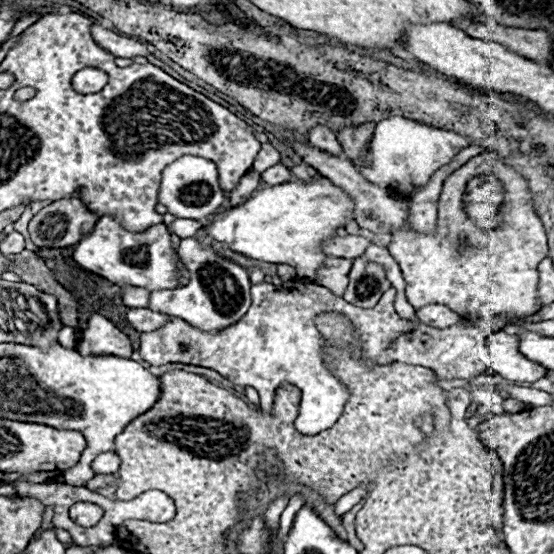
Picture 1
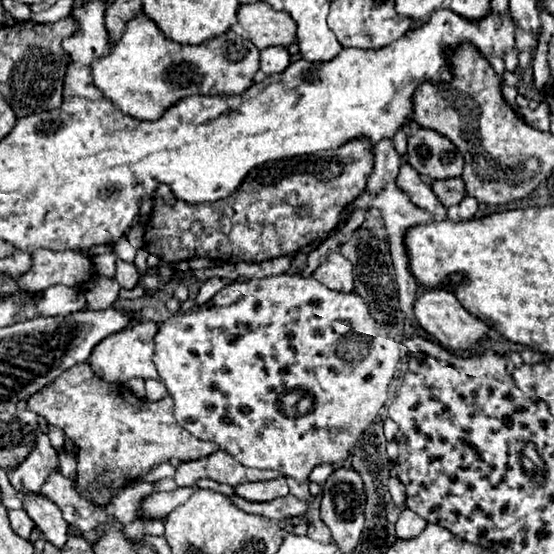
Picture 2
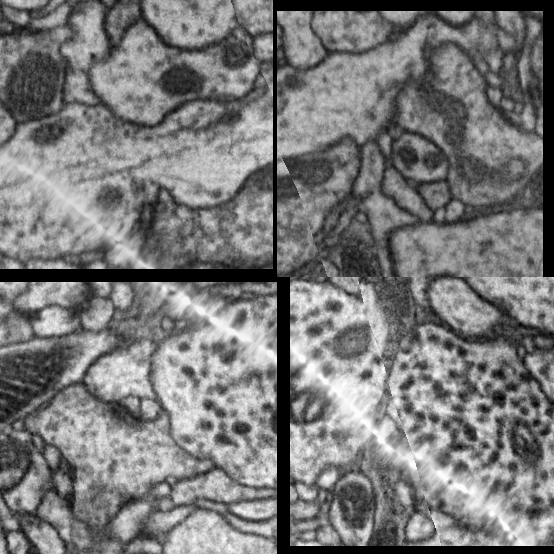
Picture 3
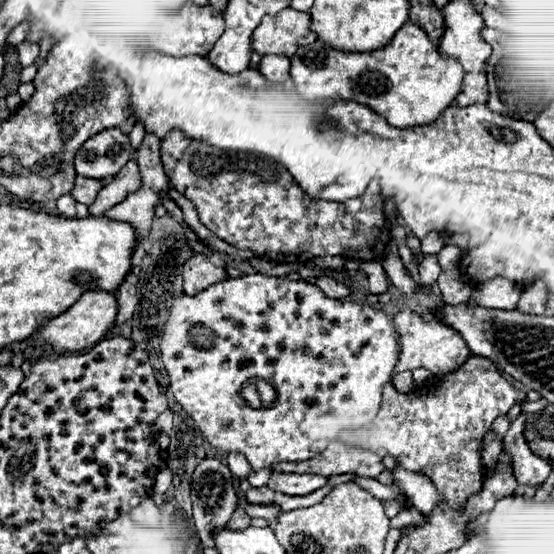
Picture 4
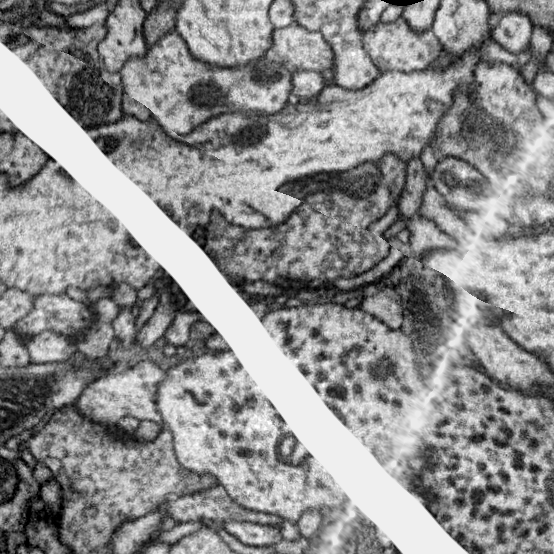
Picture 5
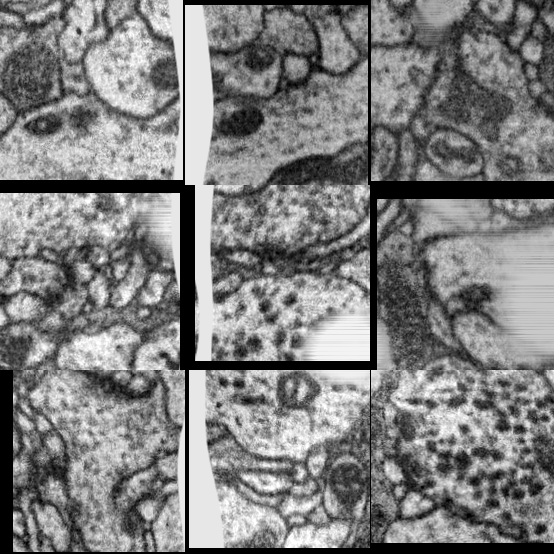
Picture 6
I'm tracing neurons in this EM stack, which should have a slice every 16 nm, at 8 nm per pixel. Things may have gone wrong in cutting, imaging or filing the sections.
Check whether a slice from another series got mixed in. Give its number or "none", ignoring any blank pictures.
1

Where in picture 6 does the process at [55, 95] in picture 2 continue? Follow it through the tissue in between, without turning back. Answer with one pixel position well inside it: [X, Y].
[23, 64]

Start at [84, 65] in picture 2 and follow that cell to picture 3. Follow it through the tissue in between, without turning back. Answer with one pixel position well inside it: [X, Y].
[90, 43]

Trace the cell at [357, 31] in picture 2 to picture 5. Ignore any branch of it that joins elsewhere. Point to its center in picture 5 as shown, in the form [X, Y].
[395, 47]

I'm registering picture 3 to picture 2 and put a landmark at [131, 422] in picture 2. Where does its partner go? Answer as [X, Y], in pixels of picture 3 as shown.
[128, 442]

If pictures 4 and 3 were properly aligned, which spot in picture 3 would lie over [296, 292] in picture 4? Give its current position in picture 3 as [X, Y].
[244, 311]

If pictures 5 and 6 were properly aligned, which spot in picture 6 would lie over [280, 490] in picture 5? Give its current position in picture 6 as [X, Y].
[287, 434]

